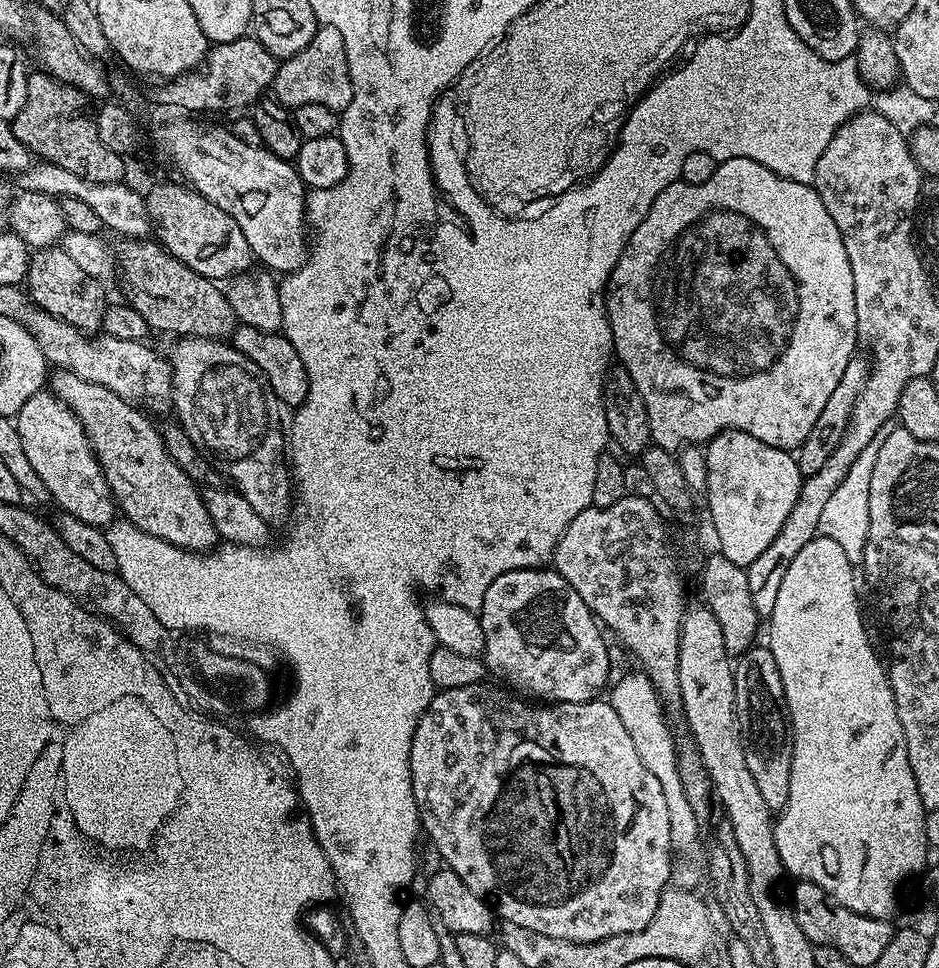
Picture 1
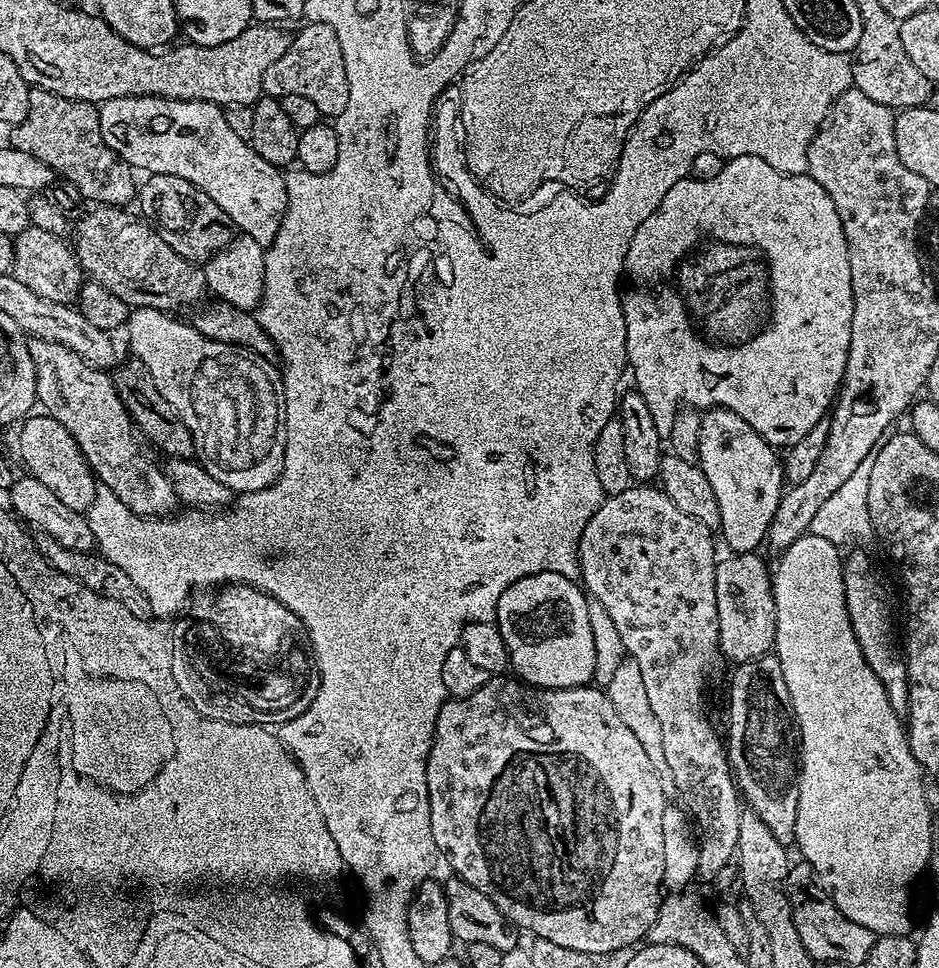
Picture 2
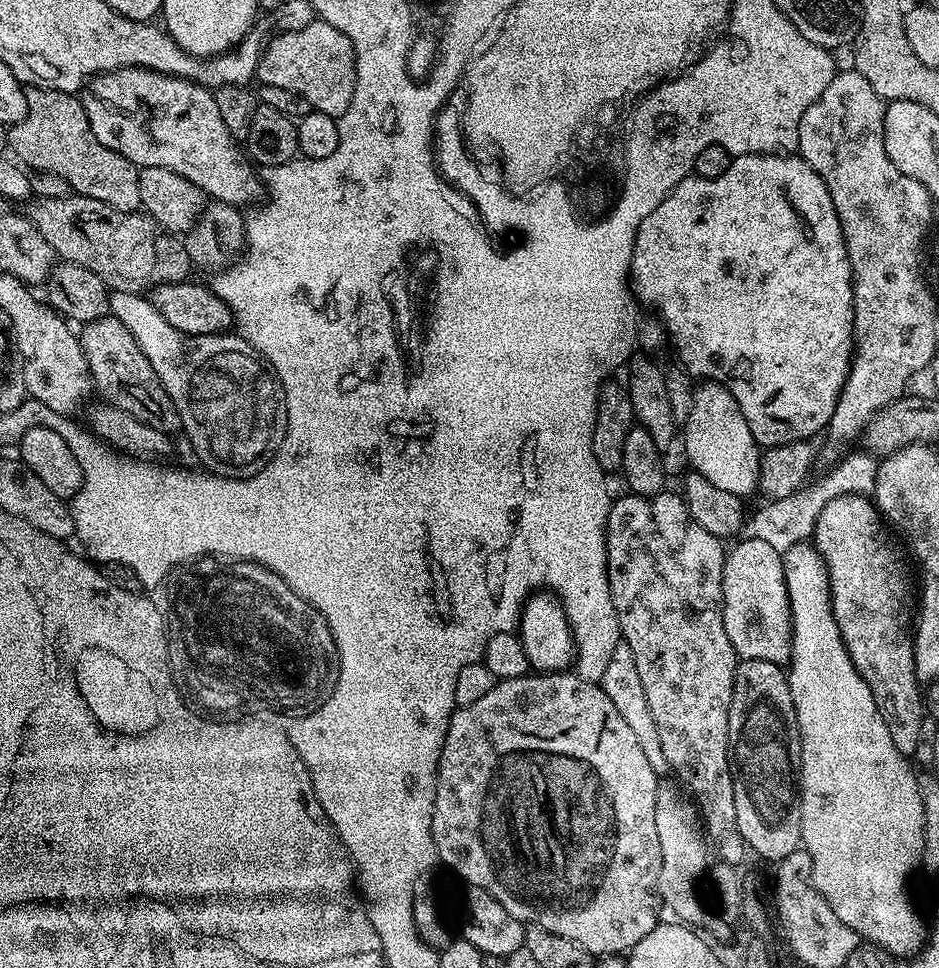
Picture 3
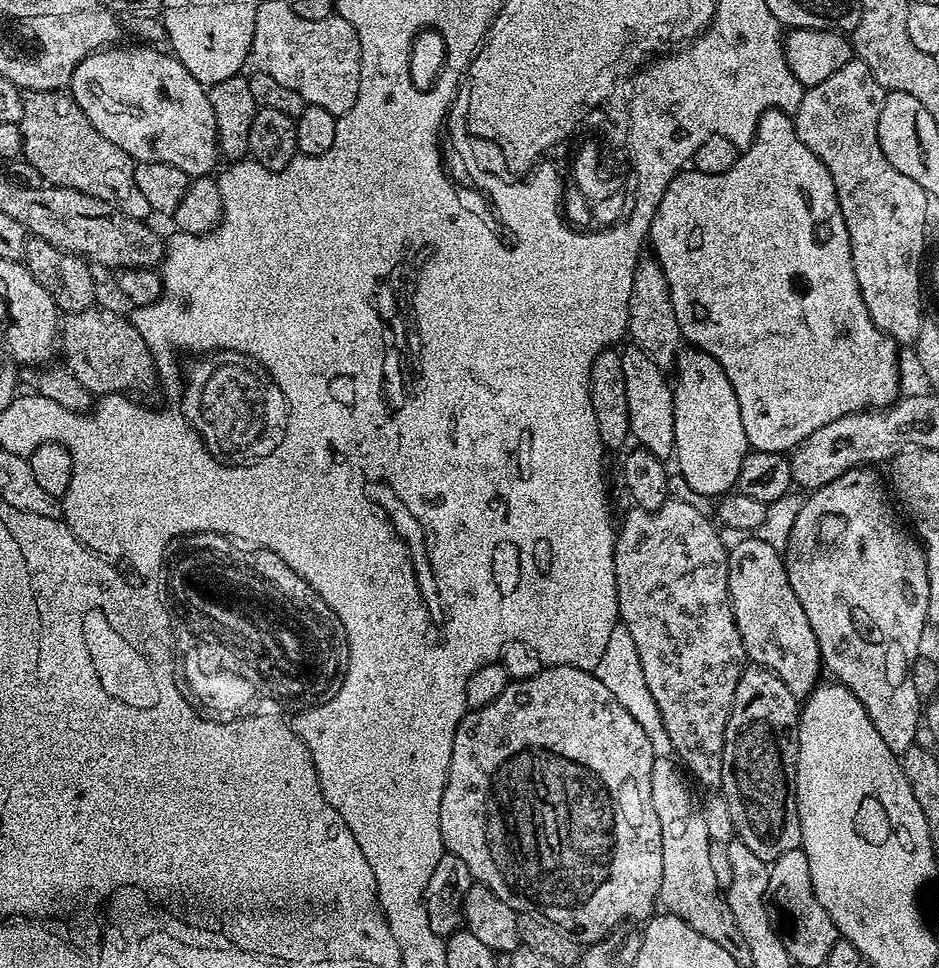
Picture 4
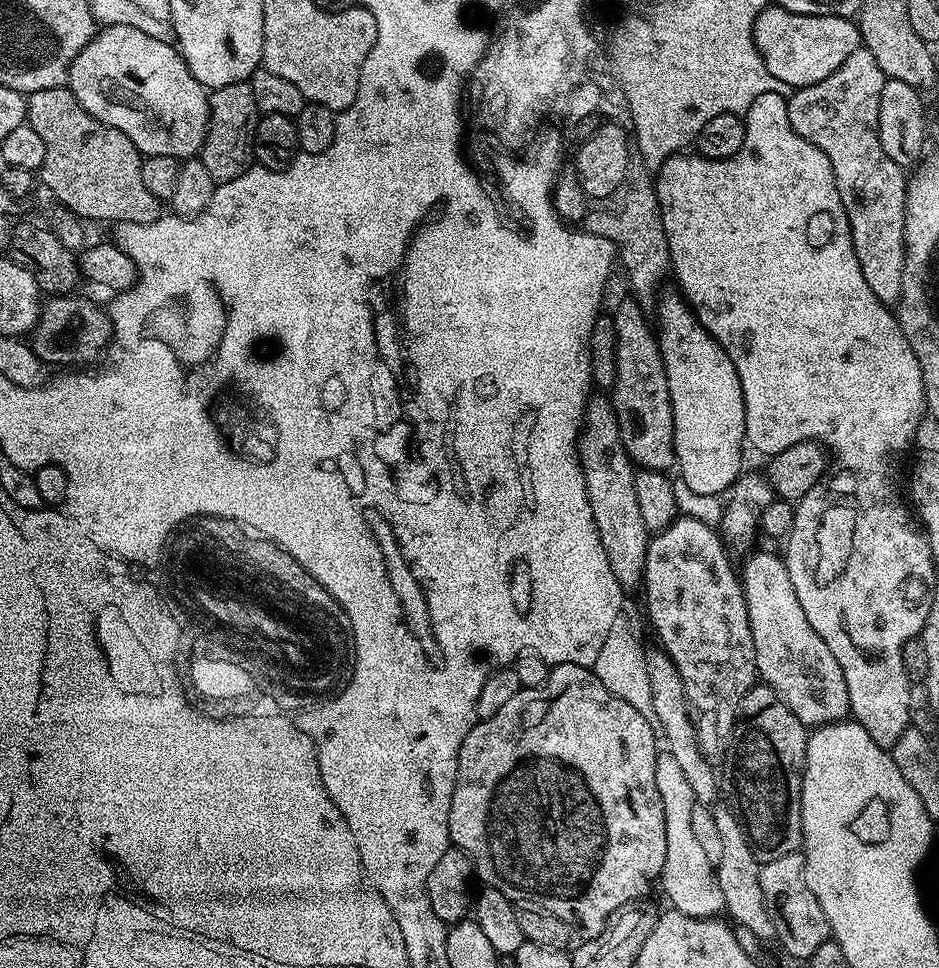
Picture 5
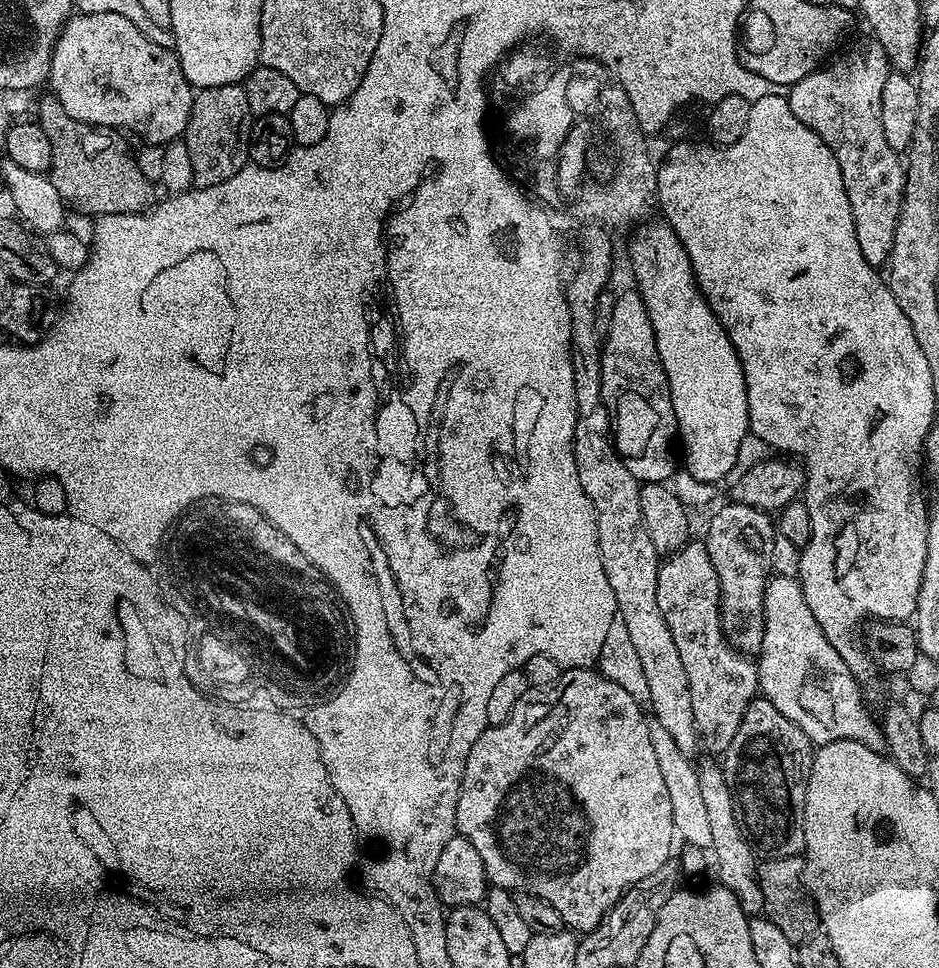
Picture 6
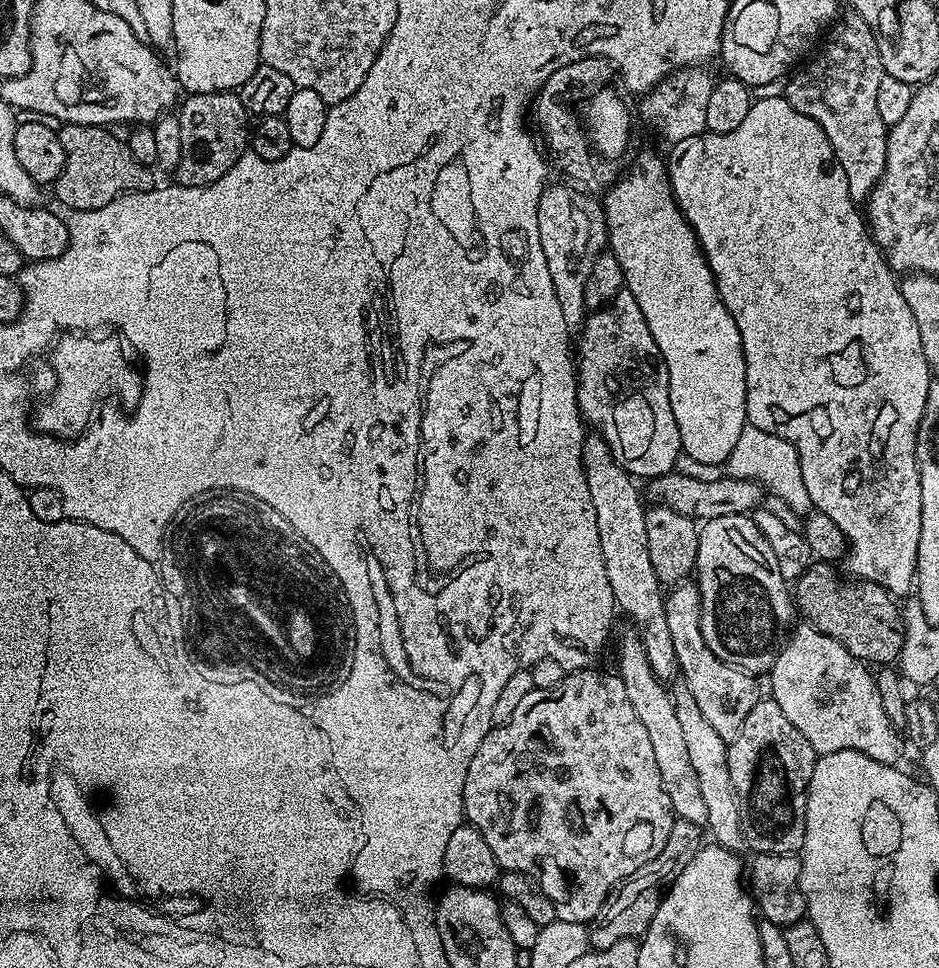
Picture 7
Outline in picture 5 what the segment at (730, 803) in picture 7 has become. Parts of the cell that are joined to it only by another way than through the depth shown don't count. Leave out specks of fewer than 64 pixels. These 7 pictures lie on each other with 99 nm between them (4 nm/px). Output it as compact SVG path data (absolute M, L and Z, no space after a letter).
M717 807L712 813L714 822L718 826L718 835L722 838L722 858L718 858L715 872L719 886L722 888L722 896L725 898L723 911L736 919L735 923L750 930L751 935L756 935L761 942L776 940L774 922L770 914L764 909L762 898L762 886L760 885L760 865L754 850L748 845L748 839L740 820L736 817L731 807Z

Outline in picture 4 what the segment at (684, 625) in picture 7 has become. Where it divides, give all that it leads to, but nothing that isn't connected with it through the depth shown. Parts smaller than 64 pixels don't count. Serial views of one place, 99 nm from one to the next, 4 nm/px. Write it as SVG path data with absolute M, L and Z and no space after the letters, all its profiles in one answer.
M669 498L665 504L658 506L658 510L642 510L635 506L629 507L629 509L629 512L624 516L624 521L621 524L619 521L618 531L616 532L616 549L614 550L614 574L616 575L618 610L620 611L619 623L624 624L626 630L630 630L630 638L634 638L634 646L638 646L638 658L642 662L642 674L646 674L646 684L650 686L650 694L654 694L654 702L658 702L658 710L662 714L666 734L670 734L673 753L678 757L679 763L696 780L698 778L704 784L716 786L720 783L720 771L724 757L724 735L726 734L728 719L732 713L734 694L738 690L738 678L744 673L746 667L742 638L738 634L738 626L734 622L732 599L728 593L729 549L726 544L724 548L724 540L720 537L721 529L705 513L694 510L694 506L690 506L690 502Z

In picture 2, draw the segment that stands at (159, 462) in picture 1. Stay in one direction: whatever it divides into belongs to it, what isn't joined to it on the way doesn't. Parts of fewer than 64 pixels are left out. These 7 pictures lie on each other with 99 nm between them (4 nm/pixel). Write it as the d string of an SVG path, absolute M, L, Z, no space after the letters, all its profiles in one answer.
M32 338L28 349L34 362L39 407L70 430L97 481L118 494L139 516L159 518L175 513L178 497L174 486L163 467L152 461L145 437L132 421L122 398L118 398L115 379L105 369L90 366L58 342Z

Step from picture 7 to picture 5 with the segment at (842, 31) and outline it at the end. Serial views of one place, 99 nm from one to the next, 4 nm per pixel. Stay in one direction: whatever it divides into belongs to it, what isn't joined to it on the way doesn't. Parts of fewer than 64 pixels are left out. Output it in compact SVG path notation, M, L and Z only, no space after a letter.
M860 47L830 74L830 78L822 78L822 82L814 82L805 88L797 88L787 97L790 126L806 142L818 146L826 158L830 158L830 166L834 166L834 178L838 186L838 198L842 198L842 206L846 210L846 218L850 226L850 234L854 242L854 254L858 254L858 262L862 266L862 275L866 283L883 304L892 306L899 301L902 294L902 268L904 266L904 215L906 214L906 198L908 197L908 181L905 169L898 167L882 150L882 142L878 138L878 102L882 102L882 86L885 82L884 71L878 66L874 54L866 47Z

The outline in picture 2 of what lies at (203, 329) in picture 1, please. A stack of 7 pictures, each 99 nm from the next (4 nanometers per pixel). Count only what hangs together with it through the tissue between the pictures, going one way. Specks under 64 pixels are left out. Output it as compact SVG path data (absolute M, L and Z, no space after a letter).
M96 206L75 221L74 236L75 232L74 251L80 267L91 279L104 284L110 294L126 302L129 309L153 308L171 313L176 310L172 308L191 309L205 299L203 267L182 258L153 225L139 215L131 216L120 206Z

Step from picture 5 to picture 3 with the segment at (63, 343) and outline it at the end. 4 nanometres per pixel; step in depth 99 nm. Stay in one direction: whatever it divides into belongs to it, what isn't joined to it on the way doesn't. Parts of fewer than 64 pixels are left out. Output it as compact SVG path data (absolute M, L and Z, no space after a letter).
M111 314L99 316L94 322L83 325L79 329L78 335L82 350L86 354L86 366L92 375L92 385L97 393L101 392L104 395L101 397L107 403L118 406L118 410L126 410L126 414L130 414L130 418L138 418L138 422L146 422L146 426L150 426L154 430L162 430L169 434L181 431L180 415L170 394L166 394L166 386L162 386L158 374L154 374L154 366L150 366L150 358L146 358L146 354L142 354L142 346L138 346L138 342L134 342L134 334L130 334L130 330L126 330L126 326L122 326L122 322L118 322L118 318L114 318Z

